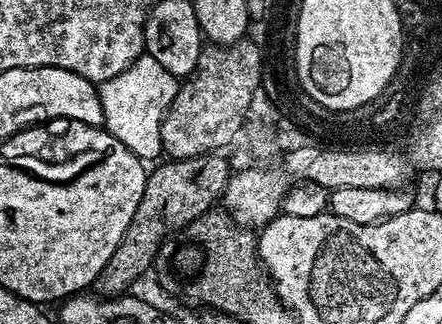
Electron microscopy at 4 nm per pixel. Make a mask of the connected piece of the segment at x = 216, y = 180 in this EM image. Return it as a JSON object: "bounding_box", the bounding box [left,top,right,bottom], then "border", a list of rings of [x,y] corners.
{"bounding_box":[93,153,232,298],"border":[[[221,153],[201,154],[191,158],[175,158],[163,161],[163,166],[151,169],[146,175],[144,196],[140,204],[136,204],[136,212],[132,212],[132,220],[128,228],[124,228],[124,236],[120,236],[120,244],[116,244],[116,252],[104,264],[99,272],[93,289],[103,298],[116,298],[127,293],[126,290],[142,273],[149,271],[154,265],[162,243],[171,234],[187,226],[192,220],[204,216],[215,209],[216,203],[226,191],[226,185],[232,173],[232,167],[222,159]]]}

